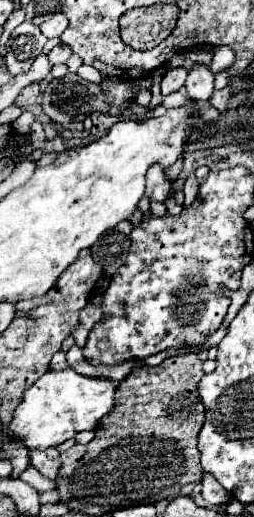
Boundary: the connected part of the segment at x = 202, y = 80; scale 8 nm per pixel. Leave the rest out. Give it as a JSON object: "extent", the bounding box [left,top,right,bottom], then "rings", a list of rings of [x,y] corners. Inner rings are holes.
{"extent":[186,65,214,103],"rings":[[[194,65],[192,69],[188,69],[188,79],[186,79],[186,91],[188,97],[196,103],[204,103],[212,97],[214,91],[214,75],[208,69],[208,65]]]}

